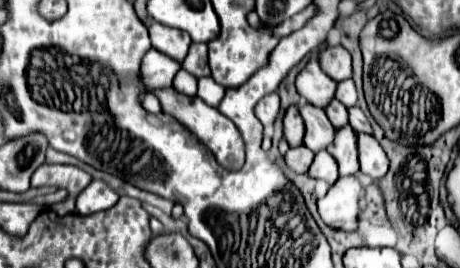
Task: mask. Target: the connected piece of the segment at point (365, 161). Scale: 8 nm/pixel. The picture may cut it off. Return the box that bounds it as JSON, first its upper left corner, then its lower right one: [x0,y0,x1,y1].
[358,133,390,179]

